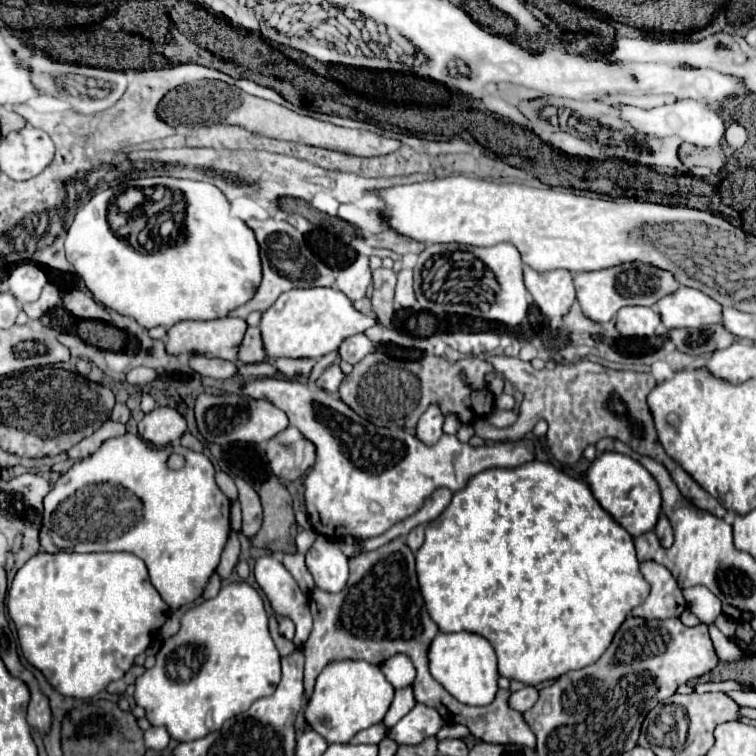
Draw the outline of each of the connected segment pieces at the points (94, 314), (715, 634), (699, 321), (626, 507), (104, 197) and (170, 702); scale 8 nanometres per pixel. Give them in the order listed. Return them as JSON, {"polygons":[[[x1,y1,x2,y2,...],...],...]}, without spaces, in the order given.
{"polygons":[[[72,290,64,294,64,306,70,310,76,318,86,318,86,320,102,320,110,322,110,314,104,306,100,306,90,294,84,294,80,290]],[[714,624,710,626,710,640,714,644,714,650,716,650,716,656,720,660,726,660,726,662,734,662,734,660,740,660,742,658,742,648,734,642,730,642]],[[680,286,656,302,660,318,668,330,700,328,722,322,722,306,700,290]],[[604,452,596,456,594,462,590,462,584,478,600,506,608,510,616,518,616,522,624,526,632,536,640,536,654,528,660,514,662,498,656,480,650,476,650,472,646,472,646,468,642,468,642,464,638,464,626,454]],[[142,178,136,186,166,186,182,190,186,200,184,240,164,246,158,252,140,252,126,240,112,234,108,206,112,188,94,194,78,208,66,234,66,258,74,273,106,308,136,318,144,328,170,328,180,320,216,320,254,298,262,282,260,248,254,232,234,218,226,196,210,182,176,178]],[[246,582,224,584,216,598,192,606,180,618,180,630,156,654,156,664,136,680,134,700,146,710,152,726,164,726,170,738,192,742,222,728,222,724,250,708,258,698,272,696,280,682,280,654,270,638,266,610,260,594]]]}

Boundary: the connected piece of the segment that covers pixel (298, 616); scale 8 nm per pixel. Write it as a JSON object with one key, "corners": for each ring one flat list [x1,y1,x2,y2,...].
{"corners":[[262,556,256,560,254,576,264,594,268,596,276,614,290,618,296,624,294,644,300,648,312,628,312,616,308,608,308,598,298,588,292,574,272,556]]}

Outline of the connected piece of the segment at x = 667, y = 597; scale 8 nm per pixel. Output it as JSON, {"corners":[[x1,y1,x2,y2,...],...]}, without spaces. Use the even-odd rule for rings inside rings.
{"corners":[[652,560,642,562,640,570,648,580,648,584,652,586,652,590,650,596,632,610,632,614,640,618,656,618,656,620,678,618,686,610,686,600,674,576,670,576,670,570]]}

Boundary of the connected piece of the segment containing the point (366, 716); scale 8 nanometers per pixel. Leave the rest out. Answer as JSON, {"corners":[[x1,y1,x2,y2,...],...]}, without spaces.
{"corners":[[342,660,328,664,318,676,310,704,304,708,304,718,310,720,312,730,316,730,328,744,348,742,356,732,380,724,392,698,394,688,378,666,366,664,364,660]]}

